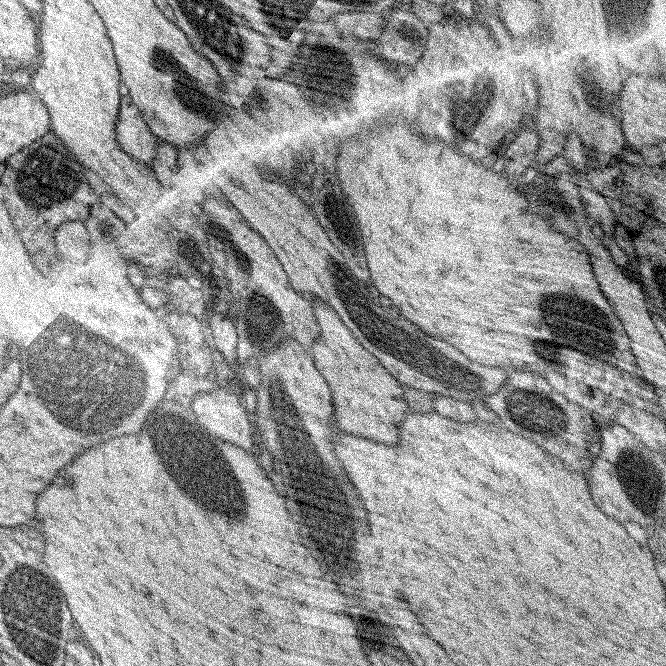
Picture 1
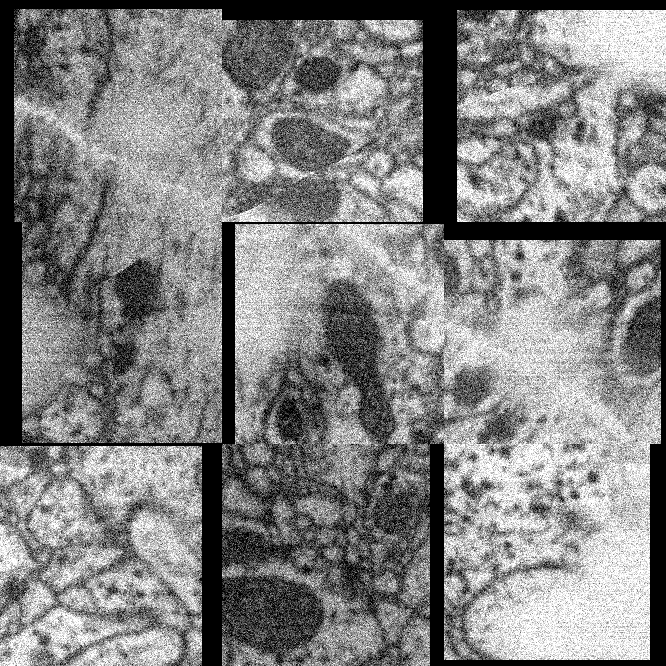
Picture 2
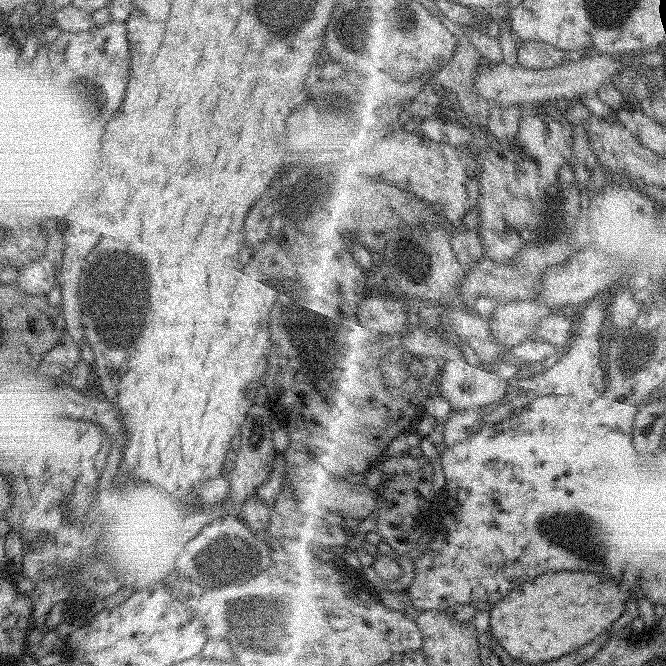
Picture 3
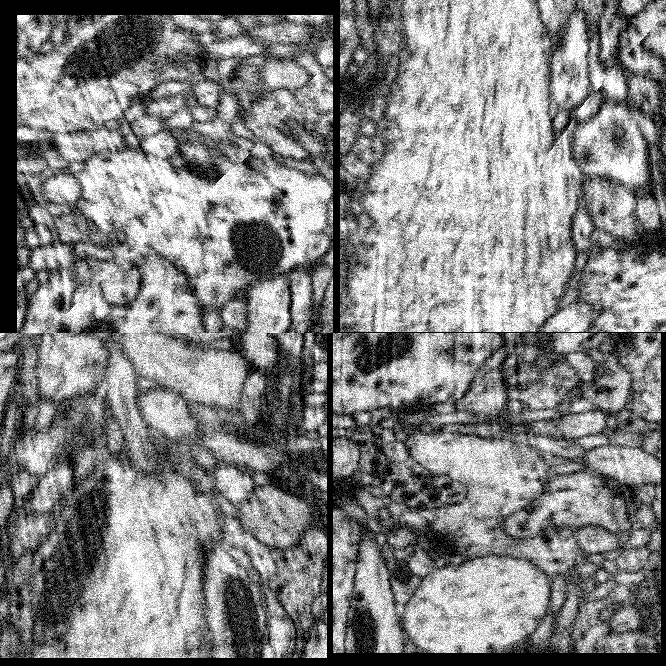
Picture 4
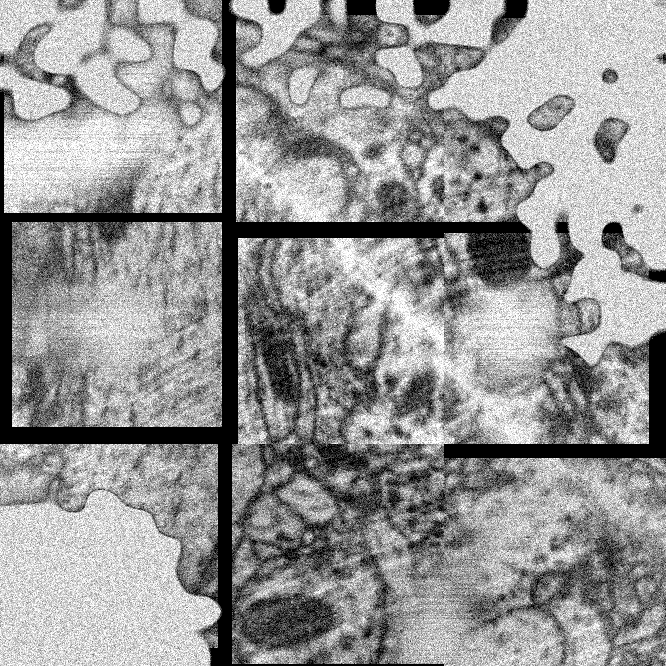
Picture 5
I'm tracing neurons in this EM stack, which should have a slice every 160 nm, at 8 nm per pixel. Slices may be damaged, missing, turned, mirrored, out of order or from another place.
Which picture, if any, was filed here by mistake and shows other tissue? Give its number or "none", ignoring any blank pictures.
1

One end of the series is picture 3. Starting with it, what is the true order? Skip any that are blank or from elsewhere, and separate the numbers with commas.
3, 2, 5, 4

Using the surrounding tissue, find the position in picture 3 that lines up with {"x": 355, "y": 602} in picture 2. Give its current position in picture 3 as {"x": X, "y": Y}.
{"x": 369, "y": 593}

